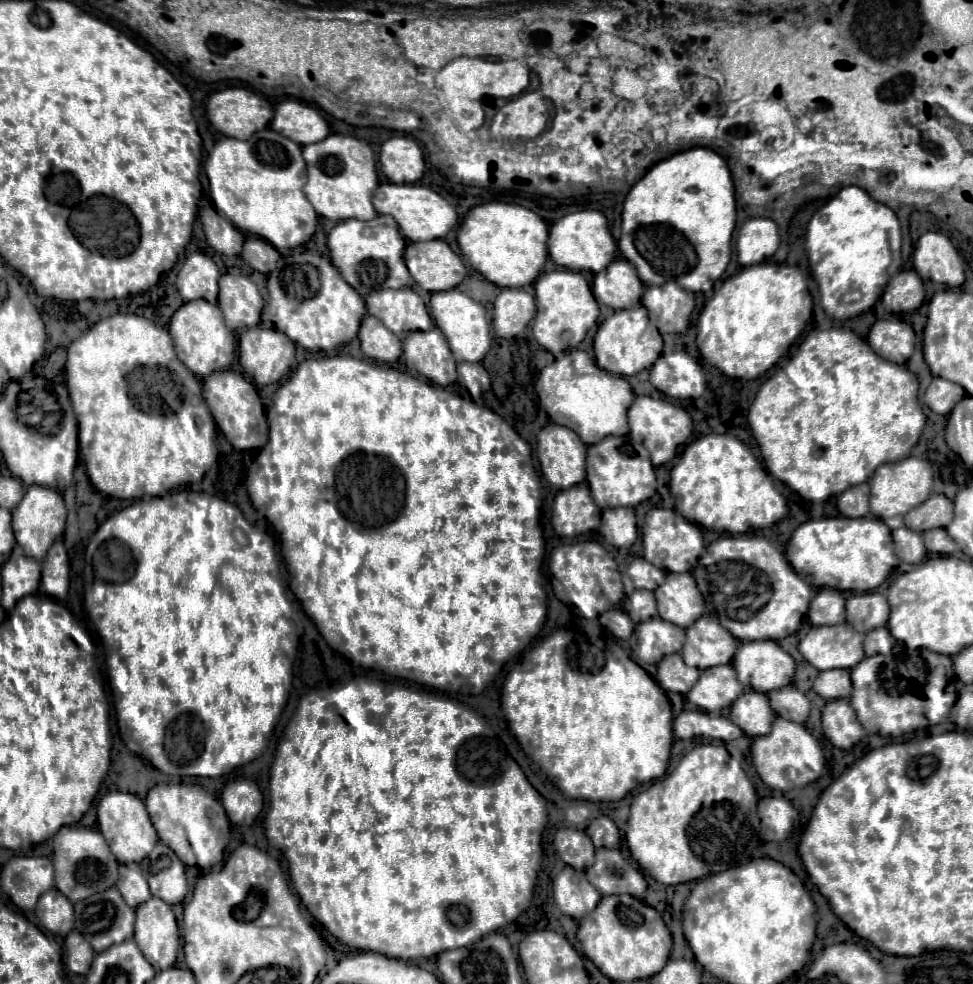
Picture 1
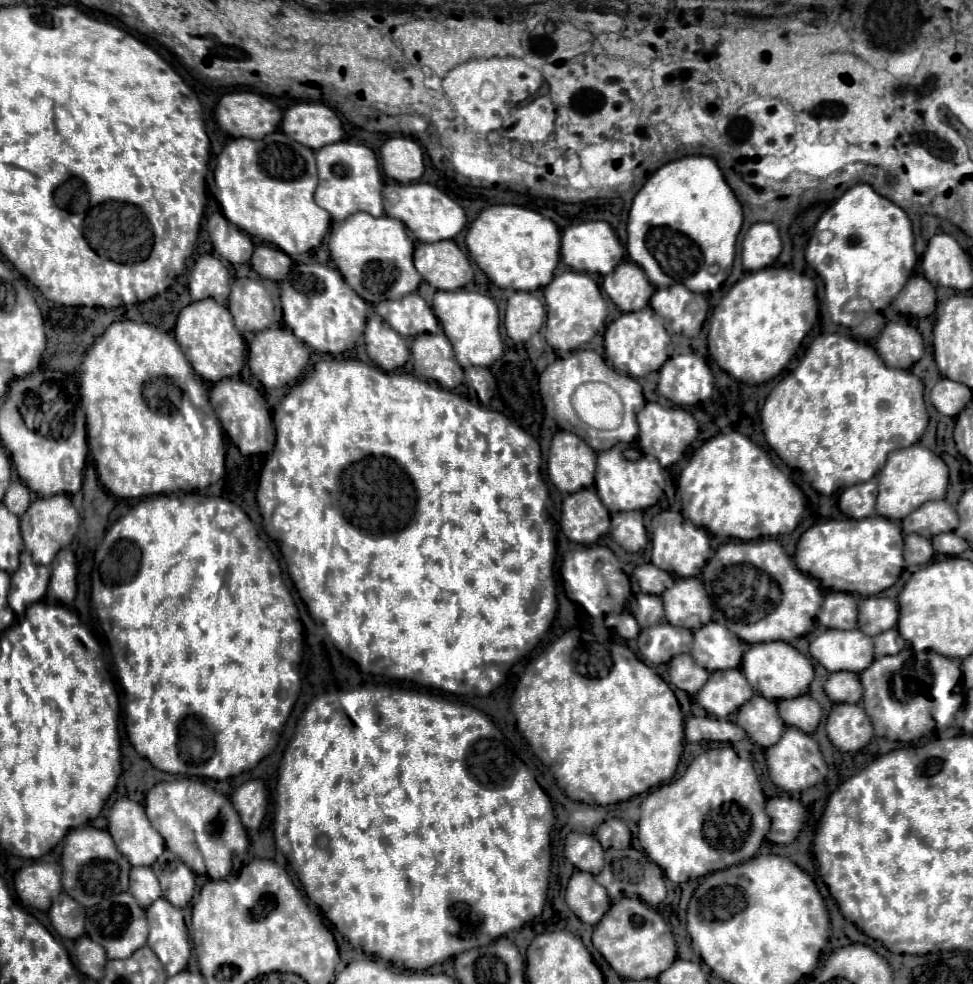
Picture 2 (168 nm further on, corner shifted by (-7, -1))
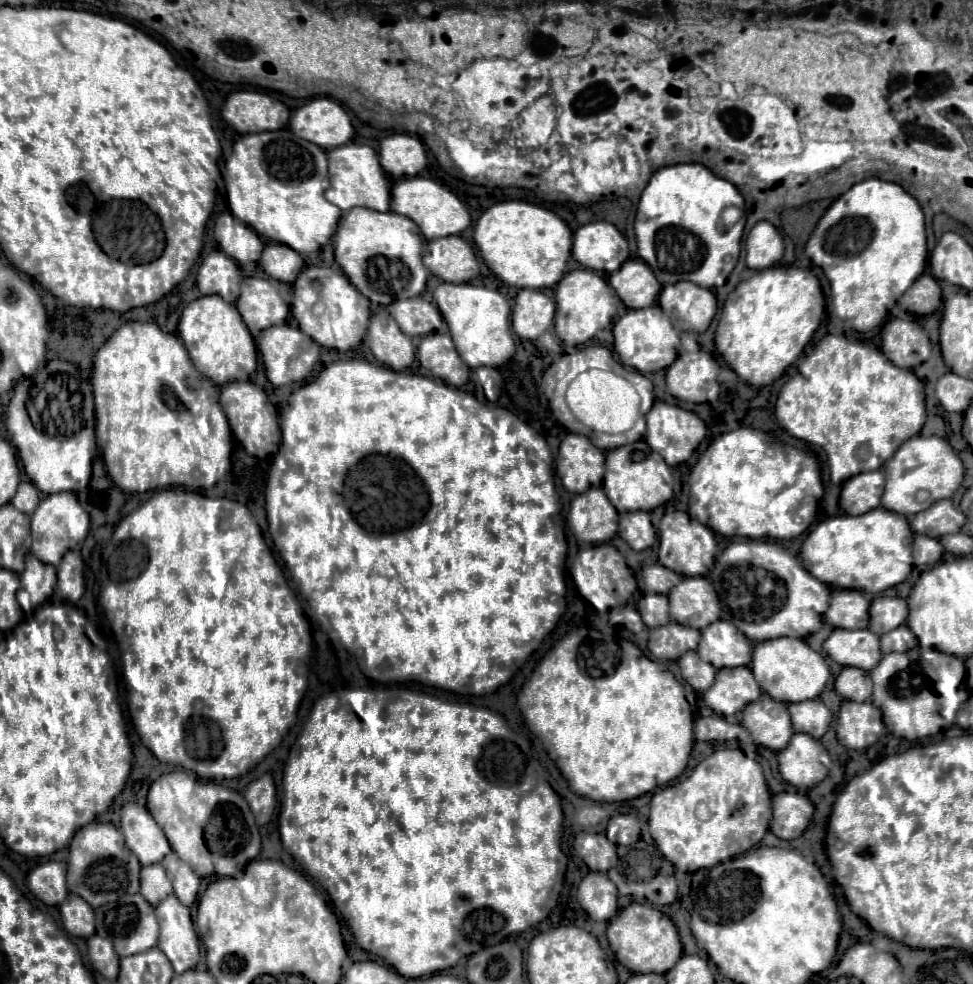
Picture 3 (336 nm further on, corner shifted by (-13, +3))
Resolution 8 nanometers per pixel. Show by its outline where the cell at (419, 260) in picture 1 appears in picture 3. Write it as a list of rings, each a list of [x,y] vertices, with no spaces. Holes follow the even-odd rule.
[[[461,235],[431,240],[423,256],[425,266],[445,282],[469,282],[479,274],[479,264],[473,248]]]

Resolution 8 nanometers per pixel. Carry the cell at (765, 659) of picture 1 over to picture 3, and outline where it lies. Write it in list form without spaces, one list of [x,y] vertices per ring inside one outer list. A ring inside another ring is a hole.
[[[777,638],[755,644],[751,672],[763,692],[767,692],[777,702],[787,704],[819,698],[819,694],[825,690],[827,680],[831,678],[831,670],[825,658],[811,650],[801,638]]]

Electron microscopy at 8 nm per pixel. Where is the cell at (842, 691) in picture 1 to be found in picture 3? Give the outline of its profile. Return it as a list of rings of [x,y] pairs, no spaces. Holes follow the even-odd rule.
[[[844,667],[843,672],[835,680],[835,690],[845,700],[867,702],[871,698],[871,676],[869,672],[861,672],[861,668]]]

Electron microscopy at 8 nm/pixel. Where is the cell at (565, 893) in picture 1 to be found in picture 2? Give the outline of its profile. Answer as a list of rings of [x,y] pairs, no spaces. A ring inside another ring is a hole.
[[[575,870],[569,878],[565,902],[571,908],[571,912],[585,924],[597,924],[611,906],[605,888],[597,884],[589,872],[581,870]]]

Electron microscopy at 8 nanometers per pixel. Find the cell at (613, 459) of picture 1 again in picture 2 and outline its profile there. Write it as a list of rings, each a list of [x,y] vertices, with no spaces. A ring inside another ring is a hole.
[[[617,444],[609,450],[597,454],[597,474],[595,474],[595,488],[609,512],[623,512],[623,510],[645,510],[656,504],[662,509],[671,506],[675,498],[675,488],[665,486],[667,476],[663,476],[659,460],[651,454],[643,454],[639,444]]]

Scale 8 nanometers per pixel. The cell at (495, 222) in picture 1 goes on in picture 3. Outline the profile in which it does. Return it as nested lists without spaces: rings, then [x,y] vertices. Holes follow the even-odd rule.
[[[507,200],[487,208],[475,224],[473,238],[485,264],[507,286],[537,290],[551,288],[561,280],[573,244],[569,226],[557,214],[521,200]]]

